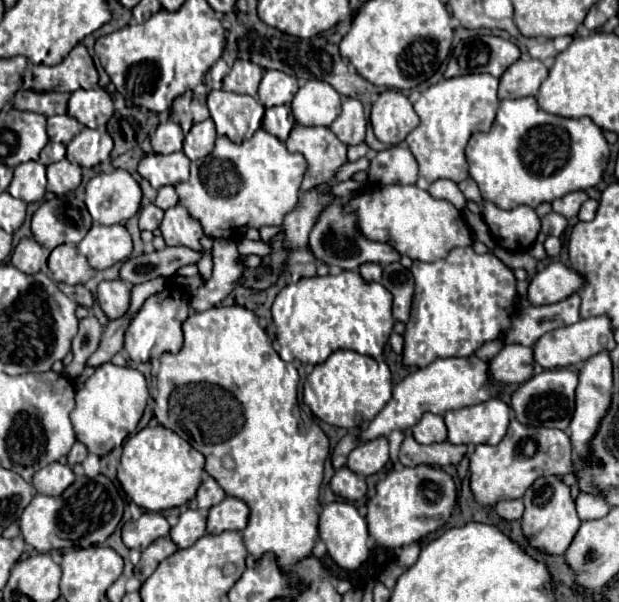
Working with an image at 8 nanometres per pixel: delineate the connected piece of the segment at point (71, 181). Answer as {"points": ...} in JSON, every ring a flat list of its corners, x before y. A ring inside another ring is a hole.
{"points":[[67,159,51,163,47,167,47,191,55,195,71,193,81,183,81,167,75,163,69,163]]}

